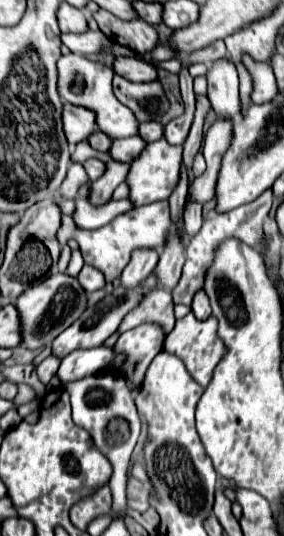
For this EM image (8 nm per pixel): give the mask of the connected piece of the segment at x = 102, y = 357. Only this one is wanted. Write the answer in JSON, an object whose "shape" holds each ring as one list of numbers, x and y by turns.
{"shape":[[97,346,91,350,73,350,71,354,67,354,61,360,61,366,57,370,57,378,61,380,61,384,69,384,77,378,83,378,87,374,93,374,97,370,107,368,109,364,117,368,121,366,125,358,121,354,115,354,113,348,107,346]]}

